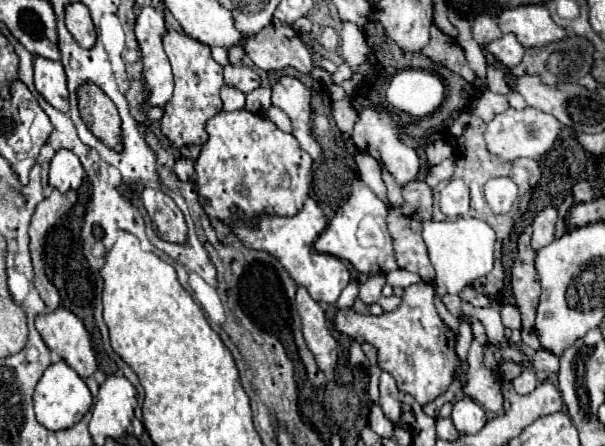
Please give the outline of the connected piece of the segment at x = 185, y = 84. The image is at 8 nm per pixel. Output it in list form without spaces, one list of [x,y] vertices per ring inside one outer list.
[[[173,28],[165,30],[163,48],[173,68],[175,92],[173,92],[173,98],[163,106],[161,132],[169,140],[169,144],[177,150],[191,144],[205,144],[207,142],[205,124],[211,116],[221,112],[221,104],[223,104],[219,98],[219,90],[223,86],[223,68],[213,60],[209,46]]]

